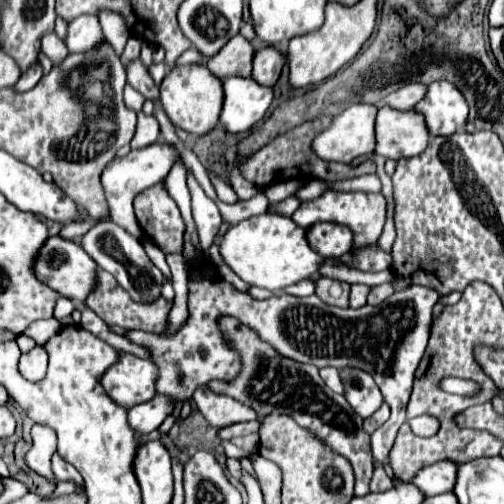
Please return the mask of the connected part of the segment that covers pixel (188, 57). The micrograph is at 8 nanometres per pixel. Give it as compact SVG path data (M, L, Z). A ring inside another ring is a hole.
M188 48L186 52L182 52L178 58L176 58L176 66L184 66L184 64L192 64L192 62L204 62L204 58L194 52L192 48Z

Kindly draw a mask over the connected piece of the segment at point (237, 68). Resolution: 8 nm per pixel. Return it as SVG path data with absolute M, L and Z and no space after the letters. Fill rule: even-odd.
M234 36L218 54L210 58L206 64L208 70L224 80L228 76L250 76L252 70L252 58L254 58L254 46L244 36Z

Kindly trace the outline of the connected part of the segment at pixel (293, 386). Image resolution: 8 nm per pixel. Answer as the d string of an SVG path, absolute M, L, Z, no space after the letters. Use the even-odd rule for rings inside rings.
M220 318L218 324L222 326L224 338L234 342L234 346L240 350L242 372L234 382L230 384L210 382L210 388L218 394L226 394L246 406L252 406L260 416L270 412L290 414L300 426L314 430L314 434L318 434L318 438L322 438L326 444L330 444L332 450L336 450L338 454L350 460L356 474L356 496L366 494L374 470L370 434L364 432L362 428L364 420L358 414L354 414L354 410L350 410L346 398L342 394L332 392L322 382L316 366L298 364L298 362L290 362L290 358L282 358L278 352L272 350L270 344L258 340L258 336L250 328L238 324L238 320Z

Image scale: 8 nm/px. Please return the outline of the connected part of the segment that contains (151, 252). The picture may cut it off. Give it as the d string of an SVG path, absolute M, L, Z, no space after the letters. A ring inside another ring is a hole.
M147 240L143 242L143 245L147 255L152 260L154 265L161 270L168 281L172 282L171 271L166 262L165 254L159 248L150 244L150 242L148 242Z

